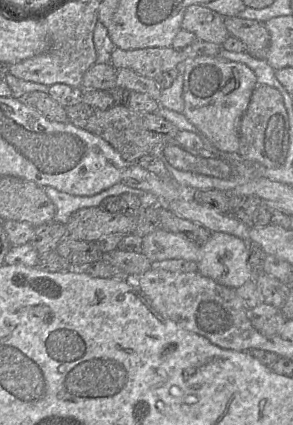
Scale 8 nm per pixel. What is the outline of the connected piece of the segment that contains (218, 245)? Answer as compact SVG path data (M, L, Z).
M213 232L200 246L198 272L230 288L254 279L249 265L249 242L224 232Z

